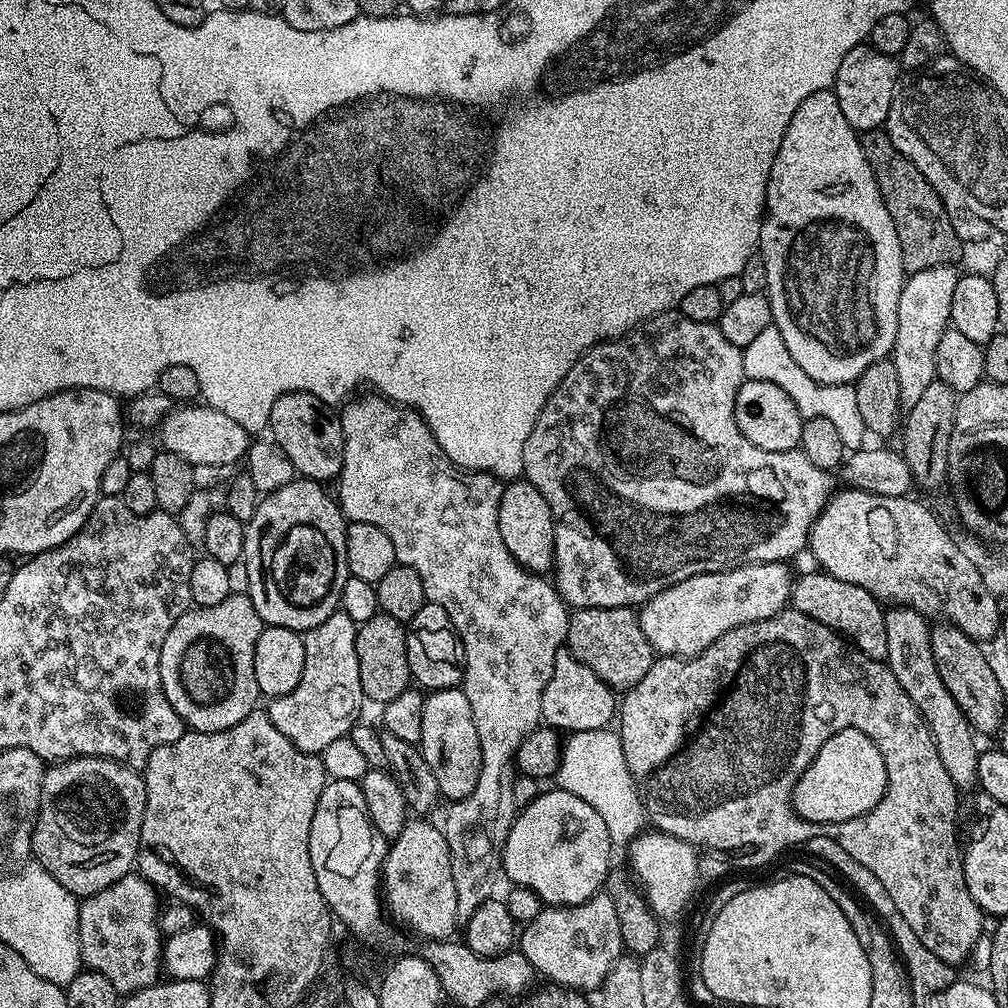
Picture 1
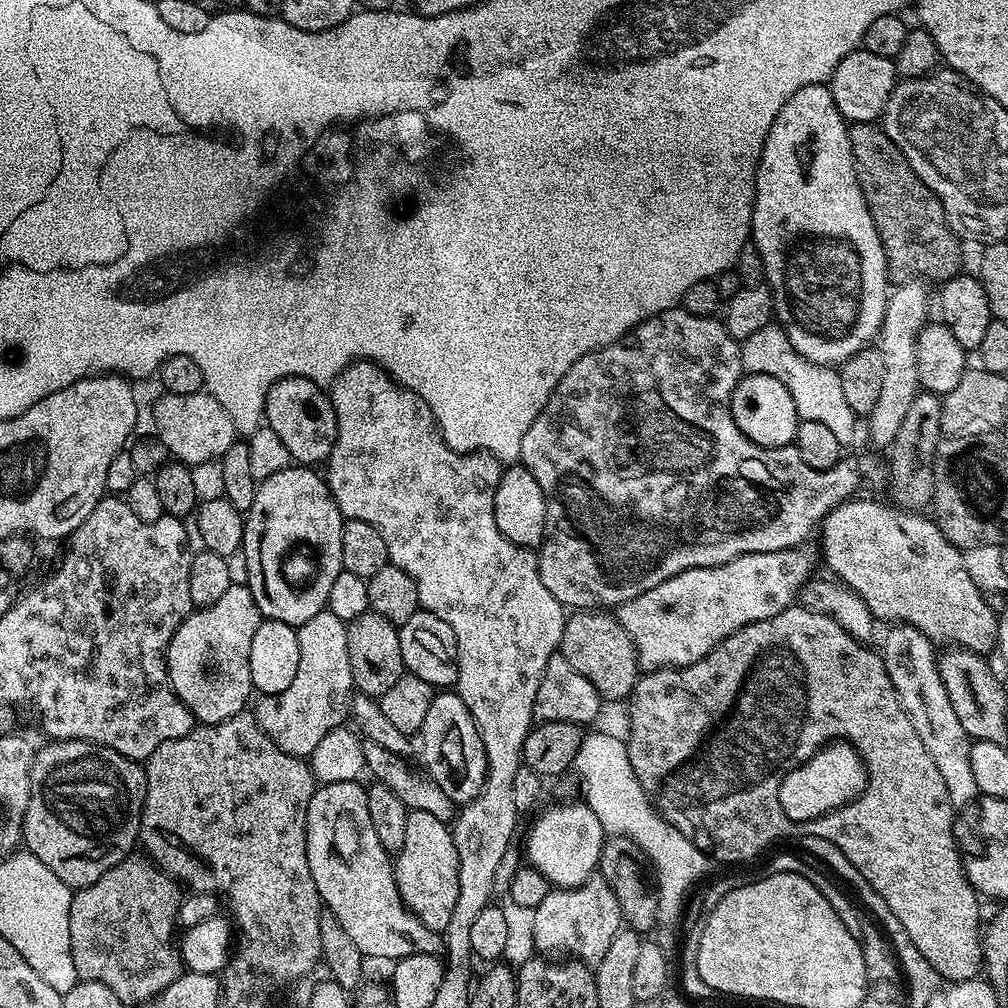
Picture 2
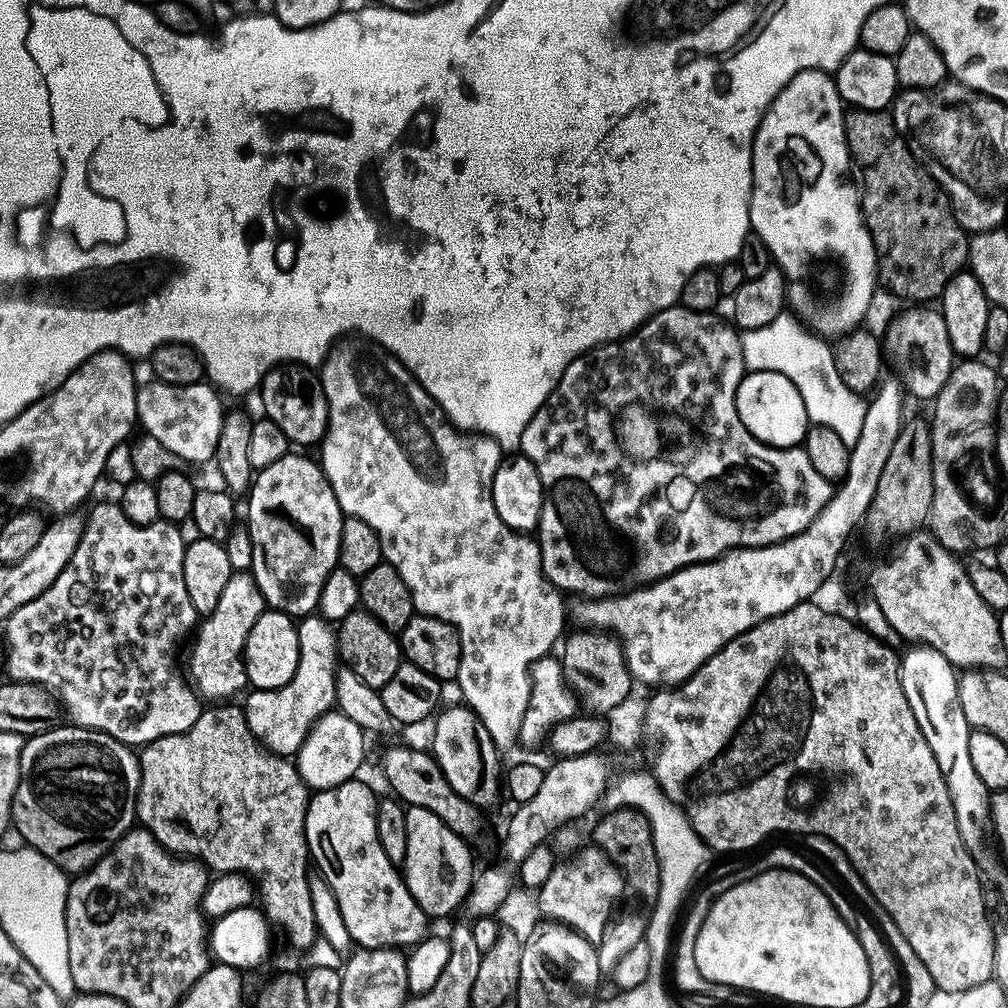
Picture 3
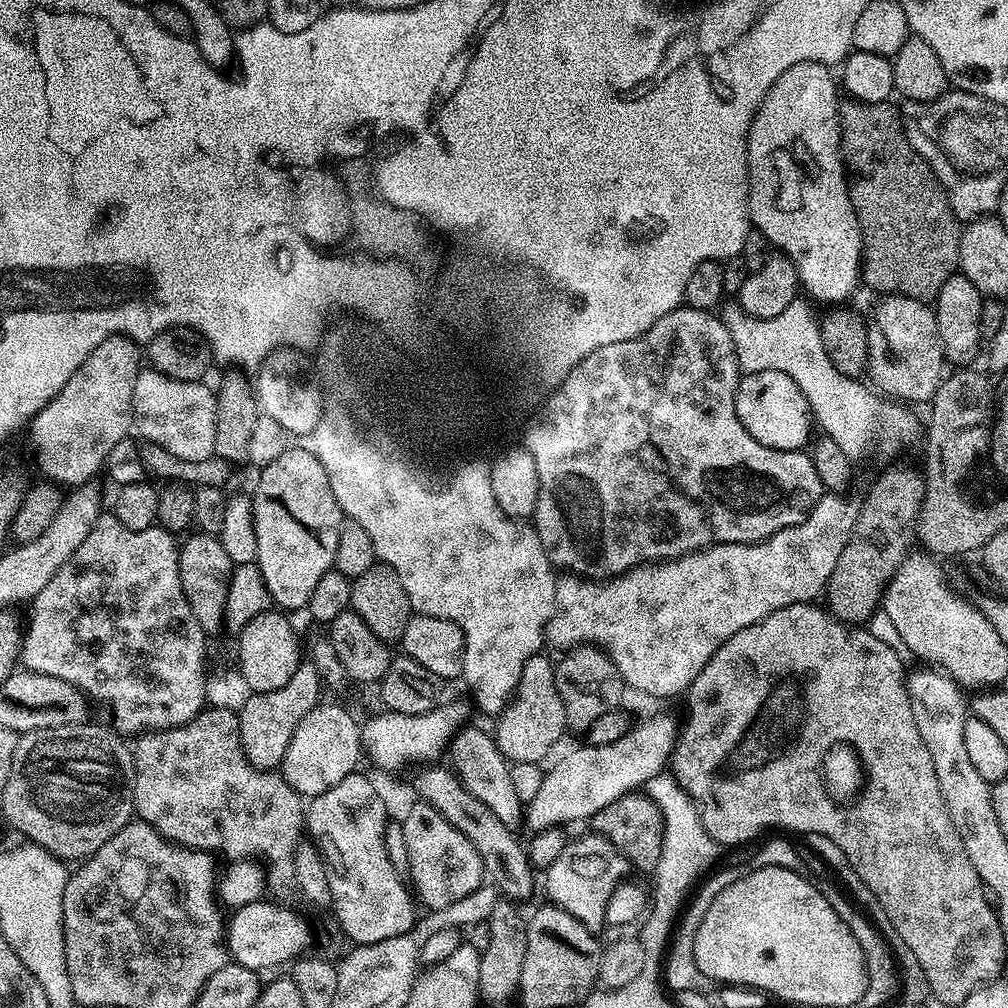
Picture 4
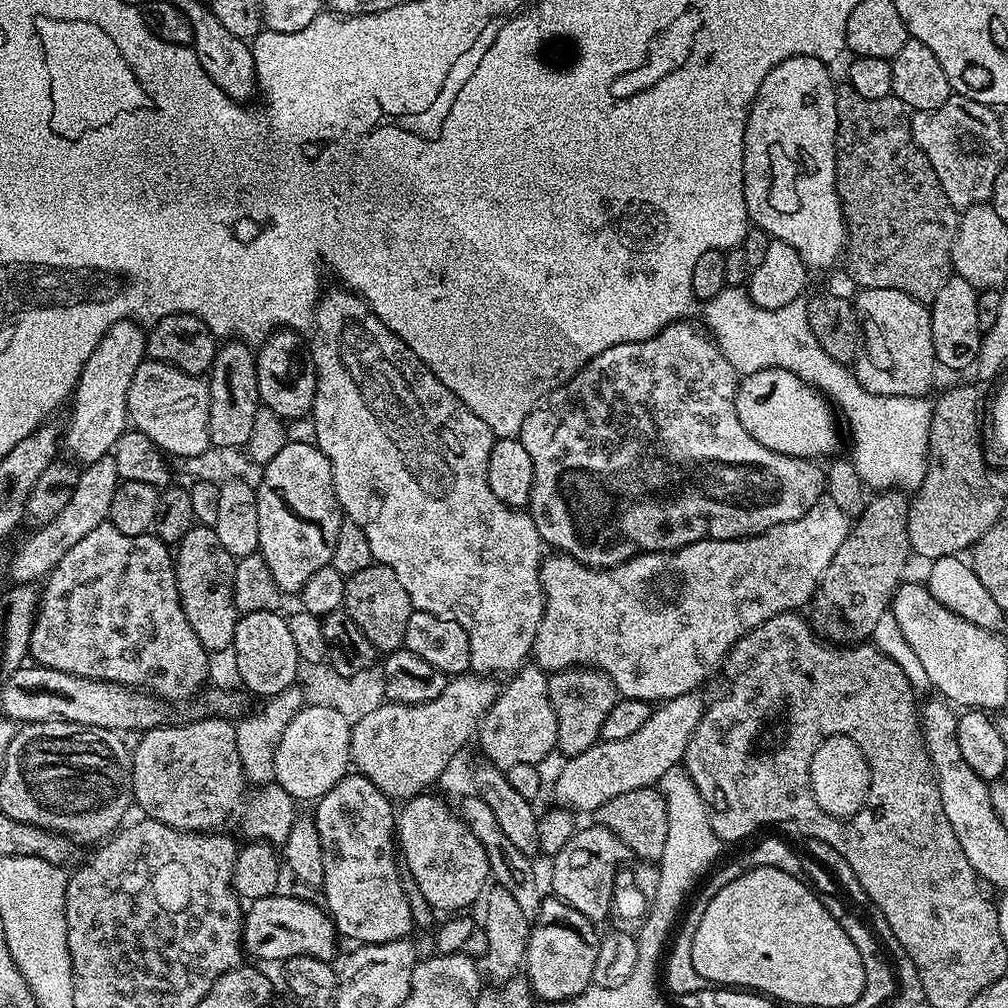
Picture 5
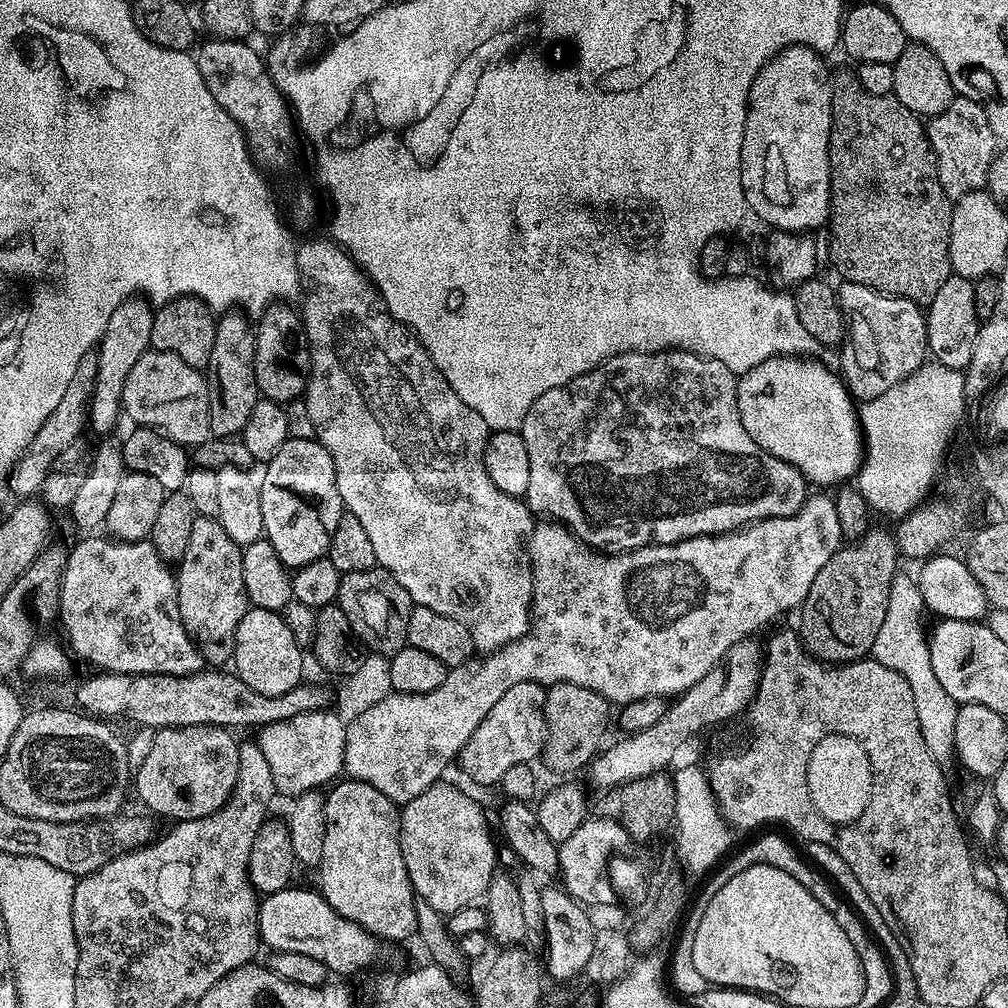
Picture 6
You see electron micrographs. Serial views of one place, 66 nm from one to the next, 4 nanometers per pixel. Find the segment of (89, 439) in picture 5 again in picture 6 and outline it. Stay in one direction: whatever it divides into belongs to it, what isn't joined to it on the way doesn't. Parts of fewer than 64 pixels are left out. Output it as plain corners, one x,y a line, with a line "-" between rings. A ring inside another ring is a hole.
133,298
122,302
114,314
110,314
110,322
106,322
106,330
102,334
95,355
98,362
96,381
92,387
92,402
88,405
88,421
97,432
97,437
104,438
116,428
116,423
122,420
122,386
126,386
126,377
142,354
152,348
150,330
154,330
154,308
143,298

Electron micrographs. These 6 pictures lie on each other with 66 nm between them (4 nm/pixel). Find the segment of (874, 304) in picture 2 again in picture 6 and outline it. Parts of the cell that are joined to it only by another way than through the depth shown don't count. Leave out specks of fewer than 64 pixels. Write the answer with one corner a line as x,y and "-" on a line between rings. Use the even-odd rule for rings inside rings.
791,44
788,48
782,49
777,56
772,56
758,70
758,74
752,83
750,98
748,99
748,113
746,114
746,130
742,134
742,190
744,191
745,205
760,220
765,220
772,230
782,232
803,232
811,233
811,228
823,229
828,223
828,207
832,201
832,167
830,166
830,154
828,143
830,142
830,130
832,129
832,81
830,71
824,65
825,57
812,48
802,44

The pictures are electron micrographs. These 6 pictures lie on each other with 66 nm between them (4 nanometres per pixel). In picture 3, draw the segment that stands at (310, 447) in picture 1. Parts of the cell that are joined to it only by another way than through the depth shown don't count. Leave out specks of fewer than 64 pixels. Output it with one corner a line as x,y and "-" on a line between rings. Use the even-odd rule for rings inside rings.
282,364
278,368
271,368
260,383
259,396
264,403
263,415
274,421
278,430
282,430
282,434
286,434
293,445
316,446
323,440
324,431
328,428
328,407
320,377
315,371
298,364

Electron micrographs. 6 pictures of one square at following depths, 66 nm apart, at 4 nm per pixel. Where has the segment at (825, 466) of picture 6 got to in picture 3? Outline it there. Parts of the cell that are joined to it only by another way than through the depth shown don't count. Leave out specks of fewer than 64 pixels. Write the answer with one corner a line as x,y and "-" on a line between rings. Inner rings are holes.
774,370
761,372
745,371
736,391
736,409
742,426
758,438
758,442
769,444
771,448
794,448
804,443
804,436
810,427
806,406
798,386
794,386
791,376
778,374

